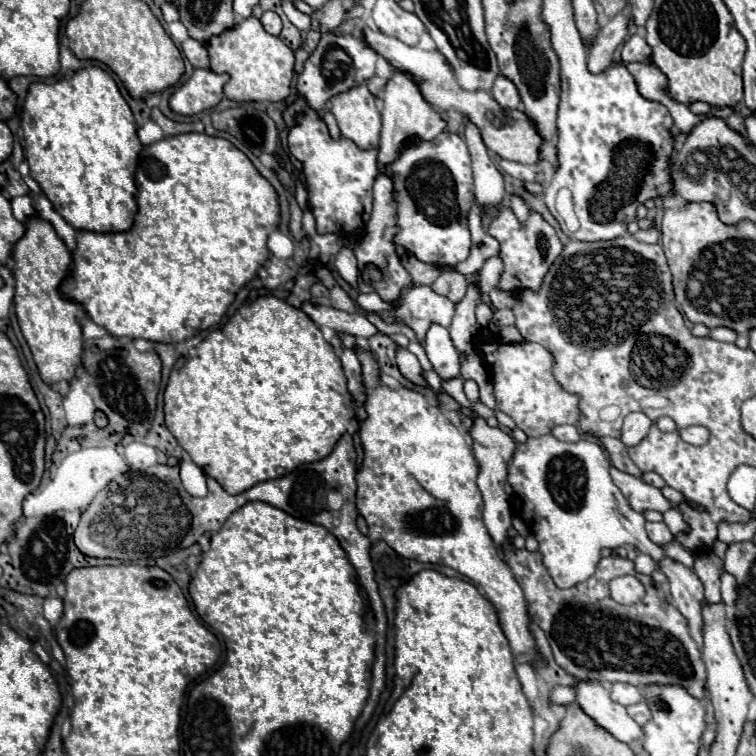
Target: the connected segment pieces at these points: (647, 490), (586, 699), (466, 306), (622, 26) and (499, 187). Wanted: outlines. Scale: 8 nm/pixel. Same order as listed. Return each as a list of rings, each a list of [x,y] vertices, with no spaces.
[[[611,468],[611,478],[617,484],[617,488],[623,492],[627,498],[629,506],[635,512],[647,512],[647,510],[657,510],[657,512],[667,512],[671,508],[679,508],[677,504],[669,502],[659,488],[631,476],[625,472],[619,472],[617,468]]]
[[[575,680],[577,688],[577,702],[601,728],[613,734],[621,742],[633,742],[643,738],[643,728],[631,720],[625,706],[615,704],[609,696],[609,690],[601,682],[591,680]]]
[[[475,284],[467,286],[465,298],[457,304],[453,324],[451,324],[451,338],[459,352],[475,354],[475,338],[477,338],[477,318],[475,308],[481,302],[481,292]]]
[[[617,14],[601,28],[599,36],[589,46],[589,52],[587,52],[589,72],[597,74],[613,64],[615,50],[629,38],[629,22],[631,22],[629,16]]]
[[[465,122],[465,142],[471,152],[473,160],[473,178],[475,178],[475,202],[479,208],[495,208],[503,202],[505,188],[503,188],[503,176],[489,158],[489,152],[479,136],[479,130]]]

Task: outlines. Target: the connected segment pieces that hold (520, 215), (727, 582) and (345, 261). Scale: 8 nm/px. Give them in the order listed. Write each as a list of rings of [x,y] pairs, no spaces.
[[[513,196],[513,198],[511,198],[511,210],[515,212],[517,220],[519,220],[521,224],[525,224],[525,220],[527,220],[527,216],[529,216],[529,208],[527,208],[527,204],[525,204],[519,196]]]
[[[729,572],[721,574],[721,598],[723,604],[731,606],[737,600],[737,592],[735,592],[735,576],[731,576]]]
[[[341,248],[339,254],[335,256],[335,268],[345,282],[349,282],[351,286],[357,286],[357,260],[353,250]]]

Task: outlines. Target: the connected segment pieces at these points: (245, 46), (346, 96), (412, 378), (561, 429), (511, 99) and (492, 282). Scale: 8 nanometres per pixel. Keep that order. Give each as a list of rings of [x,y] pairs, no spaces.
[[[247,18],[209,40],[209,58],[213,72],[227,72],[231,80],[225,84],[225,96],[235,102],[279,102],[291,92],[295,58],[293,50],[281,38],[265,32],[257,18]]]
[[[365,84],[333,96],[331,114],[337,118],[341,134],[353,140],[359,148],[371,150],[379,146],[381,114],[375,106],[375,96]]]
[[[397,348],[397,366],[399,366],[399,372],[413,384],[417,386],[429,386],[425,376],[423,376],[423,368],[417,360],[415,354],[411,354],[407,348]]]
[[[563,424],[563,426],[555,426],[553,428],[553,436],[557,440],[563,440],[563,442],[577,442],[581,438],[579,430],[575,426],[569,426],[569,424]]]
[[[499,76],[491,88],[493,92],[493,98],[507,110],[515,110],[519,108],[519,94],[517,94],[517,88],[513,86],[511,80],[507,80],[505,76]]]
[[[493,256],[489,258],[481,272],[479,272],[479,282],[481,282],[481,292],[483,292],[483,302],[491,306],[491,300],[489,300],[489,292],[493,288],[497,288],[499,284],[499,276],[503,274],[503,260],[499,256]]]

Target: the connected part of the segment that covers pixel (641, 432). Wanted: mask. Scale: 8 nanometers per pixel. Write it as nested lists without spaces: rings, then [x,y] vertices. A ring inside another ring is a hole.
[[[631,412],[631,414],[627,414],[625,422],[623,422],[623,430],[621,430],[621,442],[625,446],[639,444],[647,436],[651,424],[653,422],[643,412]]]

